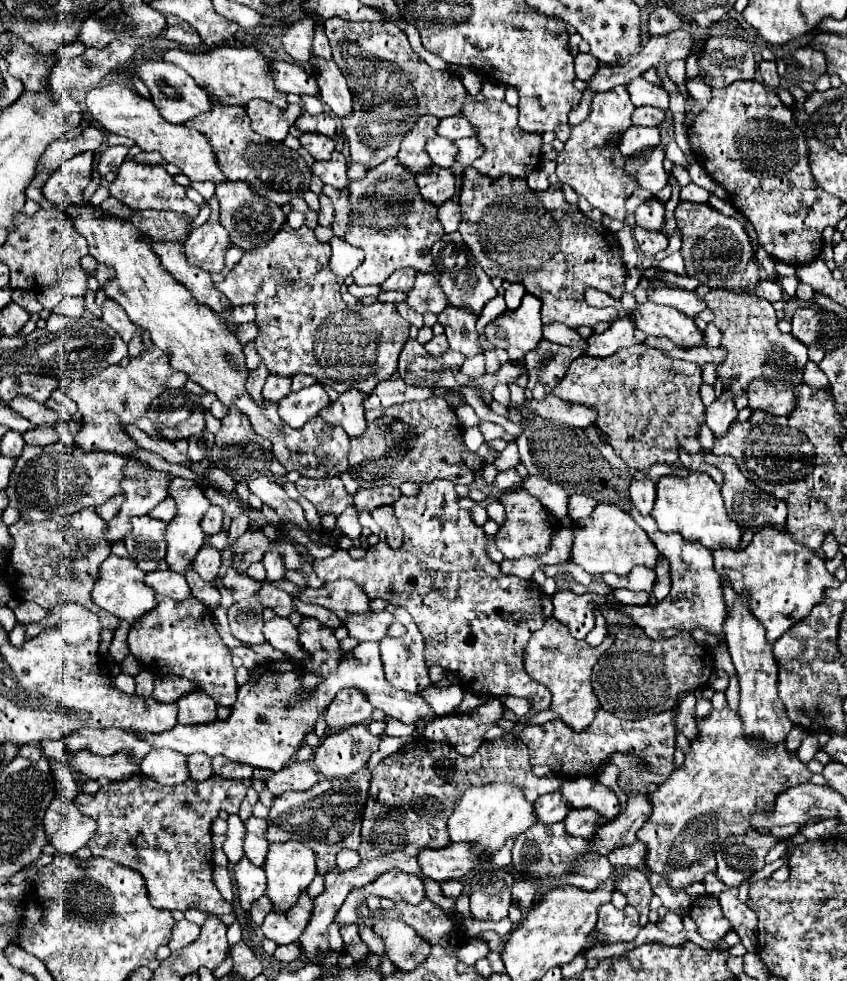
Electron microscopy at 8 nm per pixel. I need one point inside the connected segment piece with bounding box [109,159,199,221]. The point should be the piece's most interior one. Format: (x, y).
(139, 186)

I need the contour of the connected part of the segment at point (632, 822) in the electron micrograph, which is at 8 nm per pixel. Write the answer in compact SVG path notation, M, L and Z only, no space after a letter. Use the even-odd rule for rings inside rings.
M647 793L631 795L627 799L627 805L621 811L621 815L617 819L605 823L603 827L599 827L599 831L591 839L593 847L589 847L589 851L595 851L595 853L607 857L613 849L635 843L637 831L649 819L651 811L653 811L653 805L647 797Z

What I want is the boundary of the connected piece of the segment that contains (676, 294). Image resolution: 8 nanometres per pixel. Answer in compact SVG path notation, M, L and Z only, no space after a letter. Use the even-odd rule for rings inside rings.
M657 287L649 299L661 305L671 305L687 313L689 317L697 317L701 311L707 309L707 303L695 291L685 291L679 287Z

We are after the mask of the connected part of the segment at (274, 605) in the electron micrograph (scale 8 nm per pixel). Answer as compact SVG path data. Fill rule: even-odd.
M265 583L265 585L255 593L255 597L257 597L265 607L273 609L273 611L275 611L277 615L281 615L281 617L289 617L291 613L295 613L293 599L291 599L285 591L281 591L281 589L277 589L277 587L269 585L269 583Z

